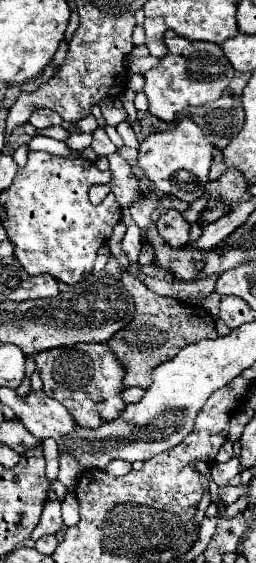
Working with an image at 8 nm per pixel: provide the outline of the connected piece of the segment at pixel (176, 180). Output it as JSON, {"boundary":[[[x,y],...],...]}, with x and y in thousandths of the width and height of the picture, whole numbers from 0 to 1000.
{"boundary":[[[707,211],[699,222],[668,233],[590,236],[543,265],[543,297],[566,304],[566,314],[637,343],[660,343],[707,357],[754,361],[801,339],[816,325],[816,297],[832,286],[832,258],[793,240],[785,226],[746,211]]]}

